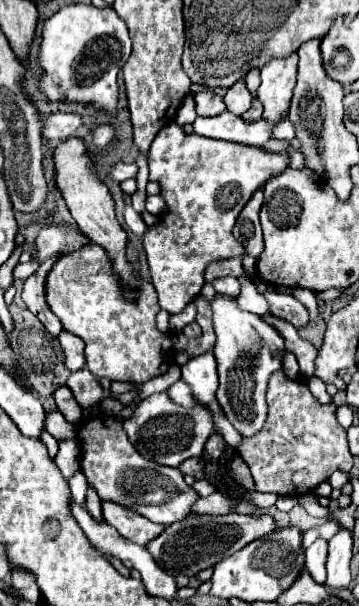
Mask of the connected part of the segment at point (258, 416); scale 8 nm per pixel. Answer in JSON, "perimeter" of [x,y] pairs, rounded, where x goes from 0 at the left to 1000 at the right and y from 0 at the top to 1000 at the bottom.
{"perimeter":[[[599,487],[588,497],[593,507],[593,540],[599,540],[599,592],[610,616],[610,645],[604,662],[621,672],[632,691],[671,718],[710,718],[744,688],[744,625],[760,612],[783,609],[783,592],[794,586],[794,559],[783,550],[749,536],[727,520],[688,517],[666,510],[660,490],[649,487]]]}

